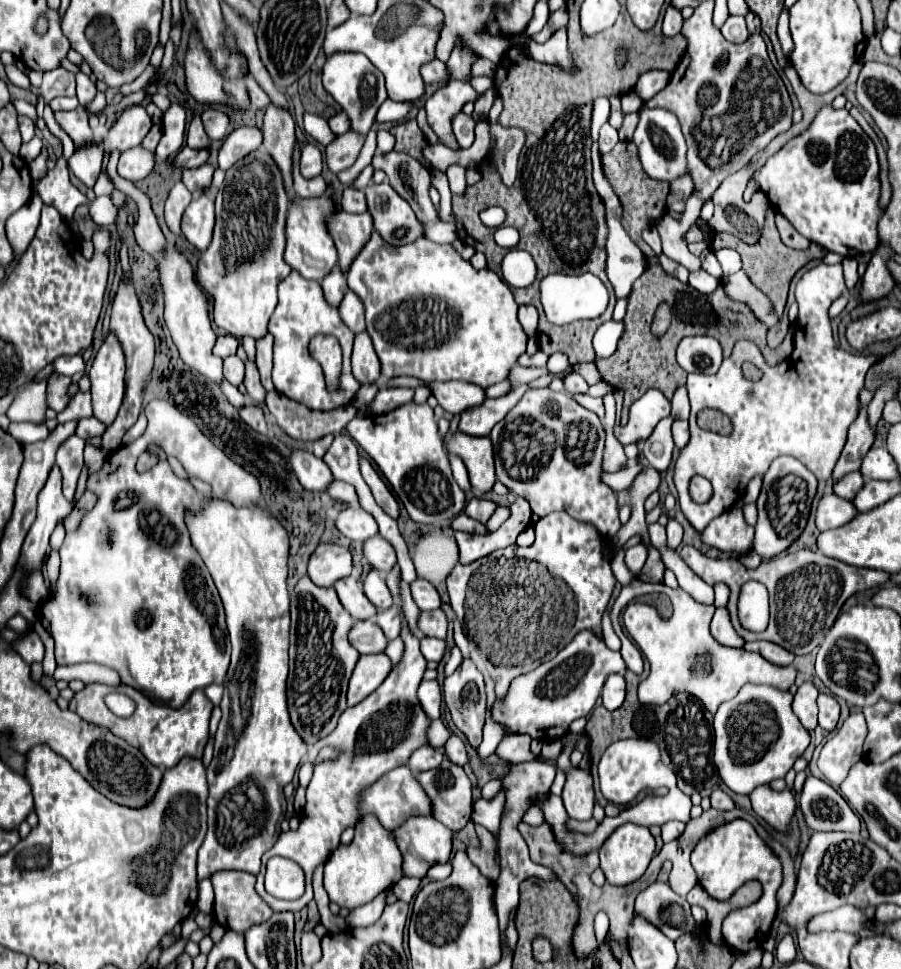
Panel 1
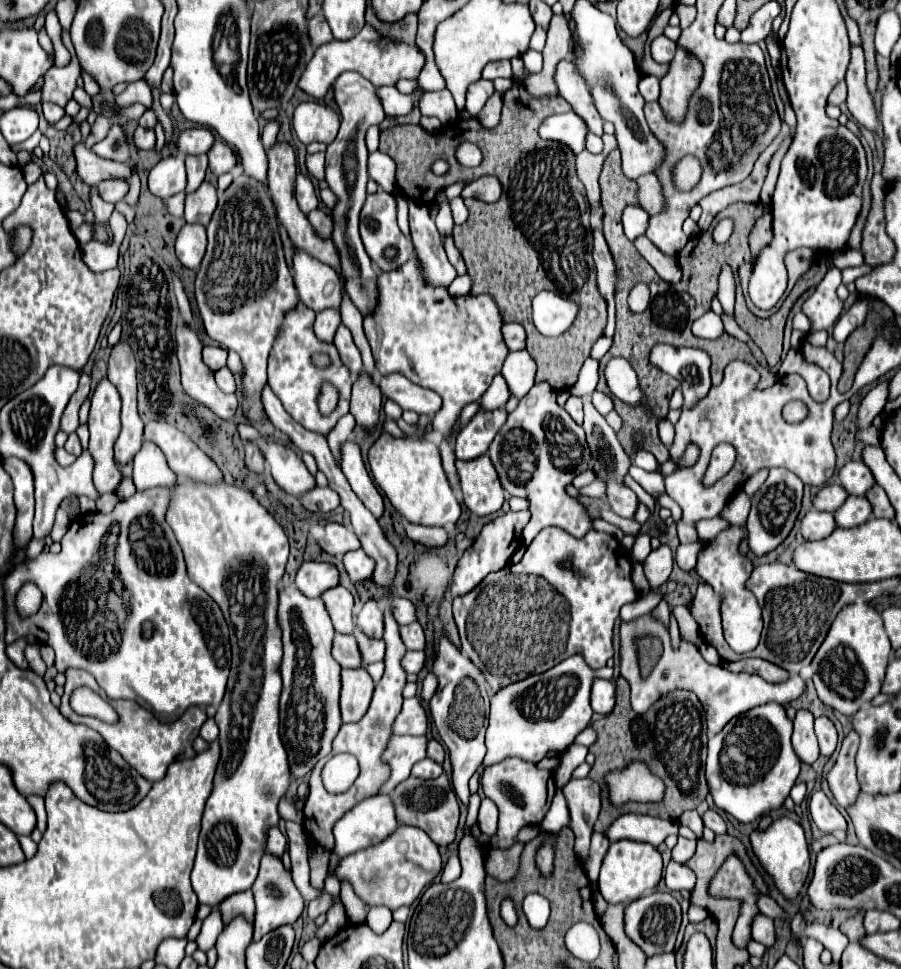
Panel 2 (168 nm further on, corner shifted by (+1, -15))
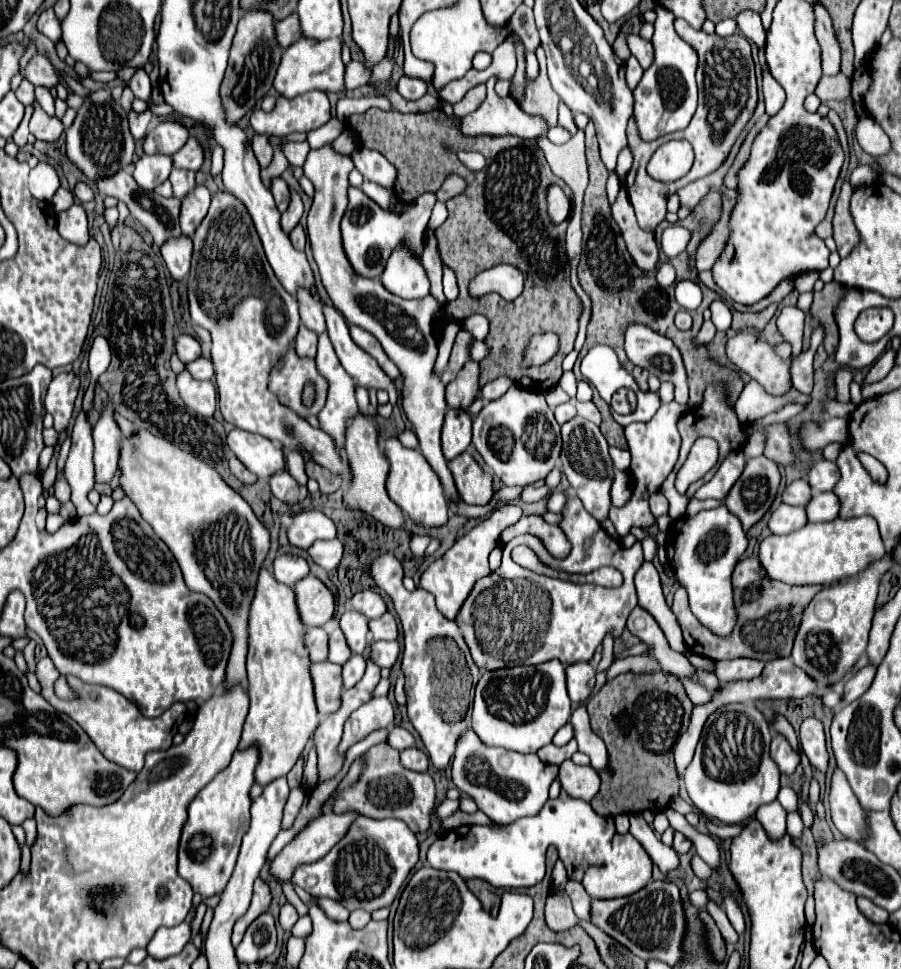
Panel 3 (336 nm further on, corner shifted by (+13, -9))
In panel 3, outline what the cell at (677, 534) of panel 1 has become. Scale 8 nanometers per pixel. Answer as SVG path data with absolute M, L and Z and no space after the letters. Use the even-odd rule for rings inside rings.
M644 562L640 566L640 570L636 572L636 578L634 578L634 584L636 584L636 592L638 592L638 604L656 618L662 632L666 634L670 648L680 654L686 654L688 648L684 646L678 618L672 614L672 610L666 604L662 586L660 586L660 578L658 578L658 570L654 568L652 562Z

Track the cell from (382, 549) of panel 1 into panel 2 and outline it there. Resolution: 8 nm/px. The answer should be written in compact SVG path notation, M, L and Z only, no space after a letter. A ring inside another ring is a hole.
M362 548L346 552L342 562L344 562L344 568L346 568L352 582L372 578L372 560L368 560L368 556L366 556L366 552Z

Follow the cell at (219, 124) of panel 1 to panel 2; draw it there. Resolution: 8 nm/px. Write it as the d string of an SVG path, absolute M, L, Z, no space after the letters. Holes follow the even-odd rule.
M190 128L182 130L174 138L174 146L182 156L186 154L206 154L208 148L214 144L214 136L208 128Z

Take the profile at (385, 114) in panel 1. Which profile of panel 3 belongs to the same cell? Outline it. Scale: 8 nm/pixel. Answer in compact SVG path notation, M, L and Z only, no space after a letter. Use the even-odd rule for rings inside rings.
M348 128L334 140L334 150L338 150L338 152L342 150L344 154L352 154L356 148L358 148L356 136L354 136L354 132L348 130Z

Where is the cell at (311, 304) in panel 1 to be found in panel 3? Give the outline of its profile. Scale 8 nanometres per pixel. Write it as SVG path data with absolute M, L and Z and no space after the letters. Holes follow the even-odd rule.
M294 344L288 346L284 358L276 362L276 370L272 370L270 374L268 388L272 390L272 394L276 394L276 400L282 406L290 406L302 418L318 416L320 410L324 408L328 394L328 384L324 382L324 376L316 370L314 358L296 358ZM308 380L316 384L316 402L312 408L306 408L300 402L302 388Z

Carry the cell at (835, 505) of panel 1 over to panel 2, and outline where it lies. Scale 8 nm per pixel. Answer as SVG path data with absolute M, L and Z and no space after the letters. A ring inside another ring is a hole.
M810 510L800 524L800 532L804 540L820 540L836 530L836 522L832 520L830 512L820 512L820 510Z

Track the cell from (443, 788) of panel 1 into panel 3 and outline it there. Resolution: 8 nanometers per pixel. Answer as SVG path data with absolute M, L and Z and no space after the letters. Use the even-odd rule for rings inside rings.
M378 744L368 750L366 758L366 770L362 778L348 790L344 790L336 804L334 812L346 812L346 810L356 810L364 816L370 818L398 818L408 824L412 832L428 832L434 810L436 810L436 786L434 778L428 772L414 772L406 770L400 760L398 752L390 748L388 744Z

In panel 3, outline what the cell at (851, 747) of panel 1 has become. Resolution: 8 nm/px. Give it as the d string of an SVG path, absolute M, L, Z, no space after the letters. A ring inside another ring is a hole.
M836 768L830 782L830 810L834 826L850 840L864 840L864 810L854 796L846 774Z

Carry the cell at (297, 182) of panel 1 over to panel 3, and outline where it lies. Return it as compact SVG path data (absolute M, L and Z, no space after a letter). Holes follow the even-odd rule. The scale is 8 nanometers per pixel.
M302 224L294 226L294 230L290 232L290 238L292 238L292 244L294 244L296 250L304 250L304 246L306 246L306 232L304 232Z

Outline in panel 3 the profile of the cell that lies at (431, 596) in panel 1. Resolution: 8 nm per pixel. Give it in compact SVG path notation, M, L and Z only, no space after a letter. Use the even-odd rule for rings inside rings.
M372 590L354 594L352 600L348 602L348 606L352 606L358 612L362 612L366 618L380 618L388 610L386 602L382 600L382 596L376 594L376 592L372 592Z

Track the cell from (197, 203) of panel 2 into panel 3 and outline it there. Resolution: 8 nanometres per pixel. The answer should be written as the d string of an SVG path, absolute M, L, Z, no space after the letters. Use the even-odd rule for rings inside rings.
M196 186L192 194L186 194L182 198L182 208L180 208L180 226L182 234L192 236L202 218L206 216L210 206L210 192L206 186Z

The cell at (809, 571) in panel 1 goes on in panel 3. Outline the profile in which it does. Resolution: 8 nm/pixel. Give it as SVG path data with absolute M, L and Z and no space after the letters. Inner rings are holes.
M756 556L738 562L732 574L732 584L734 584L734 596L736 596L736 608L738 608L738 624L730 638L718 638L706 626L702 626L698 618L694 618L694 614L690 612L688 594L684 594L684 588L680 586L676 590L672 612L676 614L682 626L688 652L706 656L710 660L730 660L730 658L746 656L762 662L772 662L776 658L790 658L794 636L796 636L796 630L800 628L802 614L808 602L812 602L812 598L822 588L828 588L828 584L788 586L784 582L776 582L768 578L768 574L764 574L764 568L760 566L760 560Z

